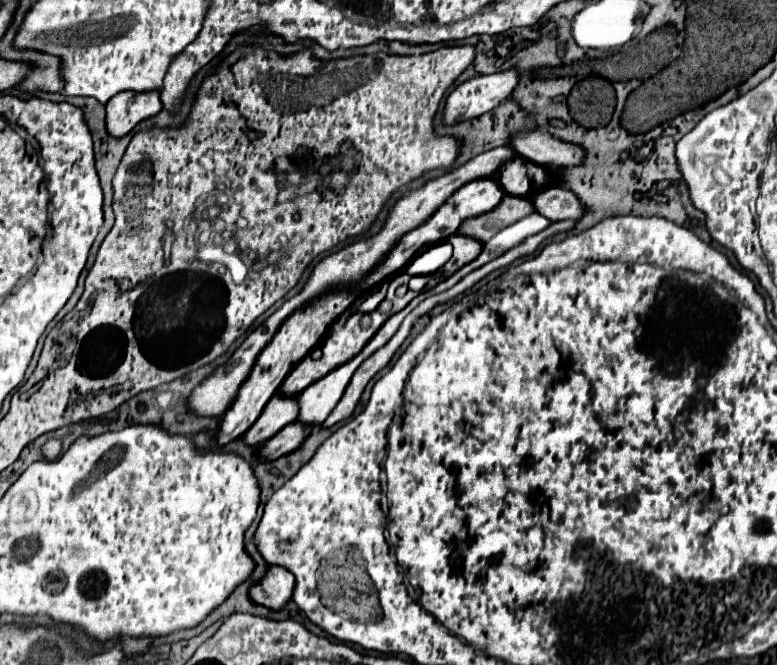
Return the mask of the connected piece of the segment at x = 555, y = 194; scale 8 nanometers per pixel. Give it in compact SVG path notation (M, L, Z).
M546 188L530 196L530 202L538 214L556 222L556 220L574 220L580 218L576 196L564 188Z

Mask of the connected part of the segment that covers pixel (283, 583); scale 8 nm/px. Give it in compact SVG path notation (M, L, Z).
M268 566L262 580L250 586L248 594L254 604L280 610L292 598L292 590L294 590L294 576L282 566Z

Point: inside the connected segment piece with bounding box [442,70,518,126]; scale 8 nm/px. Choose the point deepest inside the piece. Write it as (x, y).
(480, 94)

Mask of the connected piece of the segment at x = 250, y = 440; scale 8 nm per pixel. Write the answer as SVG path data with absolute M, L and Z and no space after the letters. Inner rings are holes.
M274 394L270 402L264 406L260 418L248 428L248 432L244 432L242 440L248 446L258 446L294 420L296 420L296 398L280 398L280 394Z

